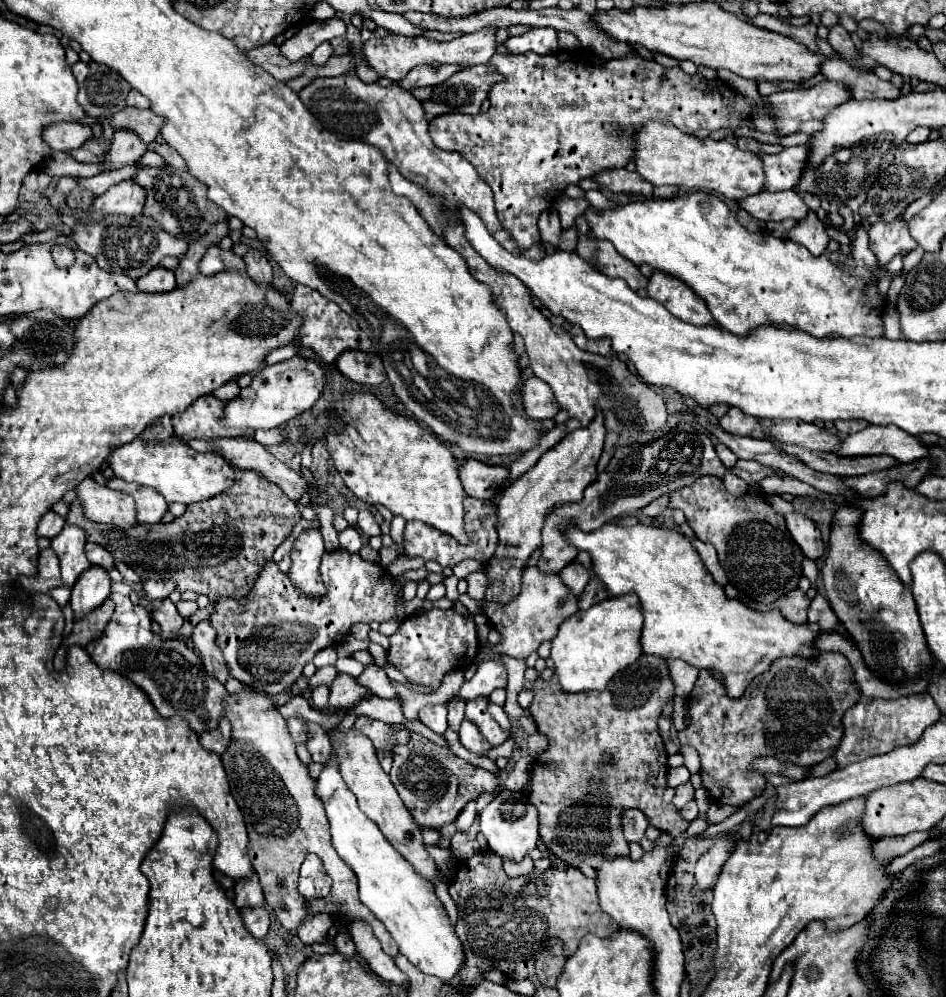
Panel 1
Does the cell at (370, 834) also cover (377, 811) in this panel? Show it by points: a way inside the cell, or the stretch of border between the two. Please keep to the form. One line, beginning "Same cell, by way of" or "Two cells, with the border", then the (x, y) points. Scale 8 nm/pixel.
Two cells, with the border (334, 759), (338, 763), (345, 784), (357, 797), (359, 808), (377, 824), (383, 836), (413, 866), (415, 872), (433, 884)

